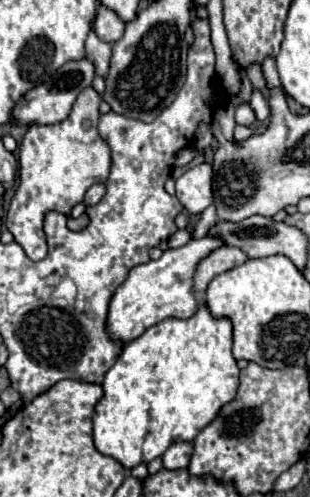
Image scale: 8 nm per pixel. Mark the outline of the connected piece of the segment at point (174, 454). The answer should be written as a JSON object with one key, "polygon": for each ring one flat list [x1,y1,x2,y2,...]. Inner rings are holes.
{"polygon":[[175,442,161,456,163,458,163,468,165,470,187,468,189,460,191,460,191,454,193,454,193,444,191,442]]}

